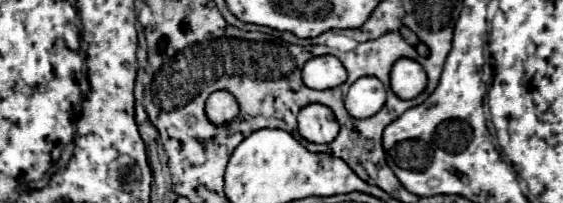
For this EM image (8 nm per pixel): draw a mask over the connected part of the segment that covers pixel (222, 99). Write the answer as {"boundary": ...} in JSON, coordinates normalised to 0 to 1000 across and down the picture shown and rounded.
{"boundary":[[[378,458],[368,498],[368,527],[364,547],[371,557],[371,586],[385,616],[393,606],[407,606],[417,567],[421,567],[421,498],[410,458]]]}

